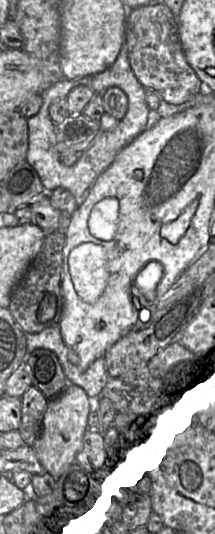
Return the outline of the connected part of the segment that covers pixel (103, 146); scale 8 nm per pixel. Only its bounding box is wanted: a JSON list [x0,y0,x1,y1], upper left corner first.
[26,32,160,206]

